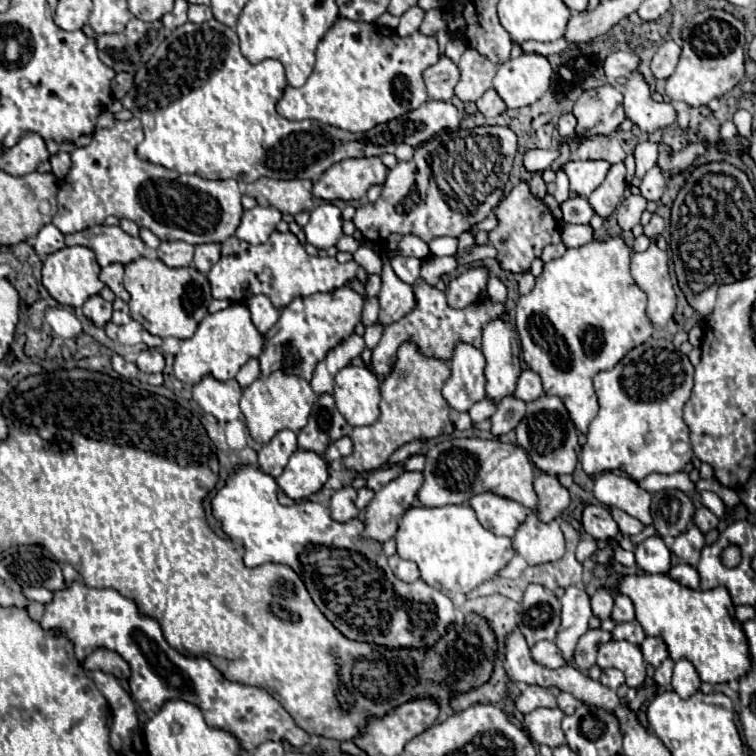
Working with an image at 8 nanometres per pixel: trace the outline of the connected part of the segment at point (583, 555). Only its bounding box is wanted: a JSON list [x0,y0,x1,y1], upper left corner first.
[577,537,597,561]

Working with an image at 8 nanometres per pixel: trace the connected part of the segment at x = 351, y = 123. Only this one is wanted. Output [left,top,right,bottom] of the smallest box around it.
[277,19,439,131]

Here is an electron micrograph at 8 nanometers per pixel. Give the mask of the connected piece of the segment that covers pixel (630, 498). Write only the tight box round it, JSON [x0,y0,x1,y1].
[595,473,651,525]

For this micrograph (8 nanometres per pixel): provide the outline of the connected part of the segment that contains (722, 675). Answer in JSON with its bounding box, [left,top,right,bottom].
[619,575,753,683]

